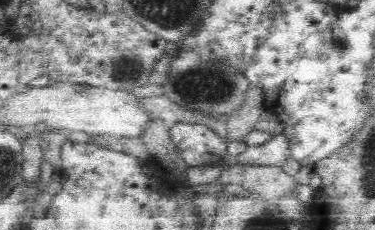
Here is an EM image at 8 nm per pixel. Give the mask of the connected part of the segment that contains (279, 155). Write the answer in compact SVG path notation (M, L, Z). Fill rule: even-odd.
M280 134L262 143L262 145L247 146L242 153L227 155L220 161L224 169L232 169L236 165L254 166L280 166L286 176L292 178L301 168L301 164L296 161L289 149L288 140Z

